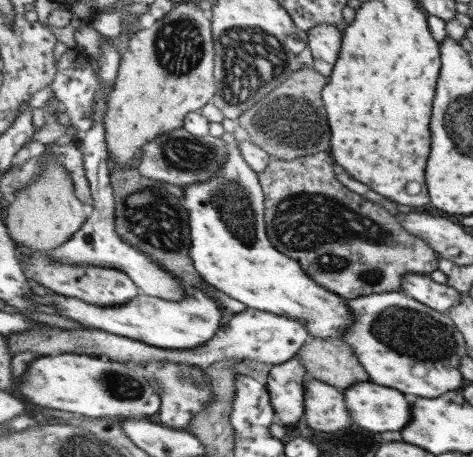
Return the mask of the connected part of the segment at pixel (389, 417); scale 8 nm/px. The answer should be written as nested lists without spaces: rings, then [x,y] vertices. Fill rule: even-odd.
[[[360,382],[343,389],[351,420],[374,433],[402,431],[411,422],[410,403],[404,393],[374,382]]]

